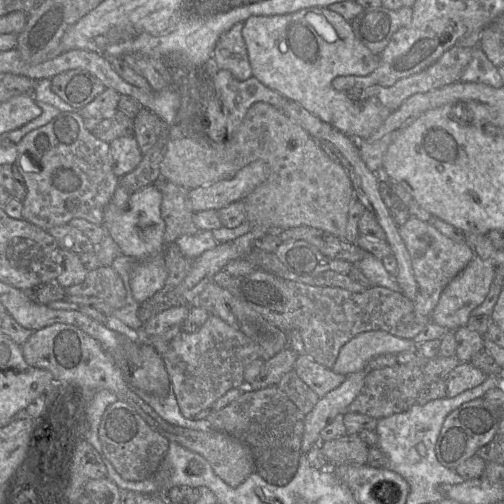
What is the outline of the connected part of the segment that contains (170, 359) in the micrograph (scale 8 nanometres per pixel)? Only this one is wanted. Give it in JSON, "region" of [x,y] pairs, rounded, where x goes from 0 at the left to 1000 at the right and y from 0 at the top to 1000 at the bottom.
{"region":[[[417,623],[393,657],[357,657],[343,669],[333,681],[333,694],[319,708],[357,817],[367,829],[381,831],[456,772],[486,764],[484,734],[500,716],[518,710],[518,690],[484,661]]]}

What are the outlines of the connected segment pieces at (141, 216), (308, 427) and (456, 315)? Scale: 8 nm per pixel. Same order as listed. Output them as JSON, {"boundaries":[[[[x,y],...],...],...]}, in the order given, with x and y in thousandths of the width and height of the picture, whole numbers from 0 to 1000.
{"boundaries":[[[[298,365],[258,385],[250,415],[236,415],[218,401],[204,421],[202,448],[236,488],[240,504],[272,518],[258,542],[258,569],[266,593],[278,603],[323,571],[333,546],[325,518],[327,442],[317,427],[319,401],[317,377]]],[[[728,728],[712,738],[687,744],[683,758],[637,788],[623,810],[605,823],[597,899],[609,899],[625,879],[635,877],[635,857],[710,786],[722,752],[732,740]]],[[[940,510],[877,577],[871,597],[853,625],[855,639],[895,657],[925,647],[937,615],[962,595],[978,562],[982,540],[982,526],[950,510]]]]}

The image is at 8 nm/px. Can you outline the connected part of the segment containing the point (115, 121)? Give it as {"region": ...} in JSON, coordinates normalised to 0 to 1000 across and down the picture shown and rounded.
{"region":[[[236,216],[214,236],[171,234],[167,250],[190,274],[212,284],[238,272],[266,268],[264,236]]]}

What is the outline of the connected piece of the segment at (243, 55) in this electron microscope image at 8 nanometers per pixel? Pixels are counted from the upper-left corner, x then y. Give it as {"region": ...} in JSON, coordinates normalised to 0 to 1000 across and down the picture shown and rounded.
{"region":[[[468,46],[437,71],[425,93],[421,123],[411,127],[413,137],[452,139],[476,161],[502,151],[488,87],[480,71],[482,46]]]}

